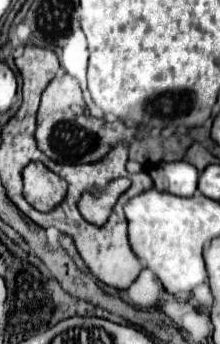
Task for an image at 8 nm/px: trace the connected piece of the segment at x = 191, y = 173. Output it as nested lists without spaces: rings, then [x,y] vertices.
[[[187,161],[159,163],[149,169],[149,175],[153,177],[157,191],[165,191],[177,197],[191,197],[197,191],[199,173],[195,165]]]

